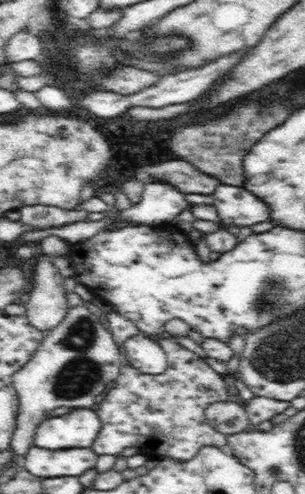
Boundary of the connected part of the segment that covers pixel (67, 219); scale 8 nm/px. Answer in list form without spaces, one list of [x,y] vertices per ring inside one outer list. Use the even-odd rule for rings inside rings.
[[[31,204],[18,209],[20,217],[18,222],[28,228],[50,228],[70,224],[71,222],[80,222],[90,220],[88,212],[83,208],[74,208],[64,210],[58,206]]]

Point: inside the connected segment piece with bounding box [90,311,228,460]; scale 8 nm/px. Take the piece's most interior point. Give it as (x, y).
(164, 413)

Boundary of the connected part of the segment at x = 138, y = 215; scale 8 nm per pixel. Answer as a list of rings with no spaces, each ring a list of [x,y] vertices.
[[[146,182],[141,193],[138,204],[119,212],[119,220],[138,220],[144,225],[158,225],[174,220],[188,206],[184,192],[166,183]]]

